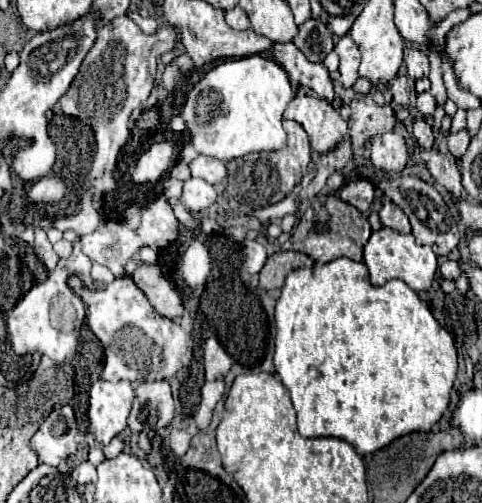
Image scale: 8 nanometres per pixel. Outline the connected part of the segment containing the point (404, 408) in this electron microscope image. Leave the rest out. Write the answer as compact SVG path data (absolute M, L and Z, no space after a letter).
M336 258L328 264L316 264L312 268L296 268L286 276L286 282L280 290L280 298L276 302L274 366L282 384L288 388L292 396L292 404L298 412L298 432L306 438L334 436L342 438L354 446L354 450L364 456L388 446L394 438L400 438L410 432L430 432L430 428L442 418L444 410L450 404L450 390L456 380L456 346L454 338L436 322L432 310L418 298L418 294L402 280L388 280L384 286L372 286L368 268L364 262L354 262L350 258Z

